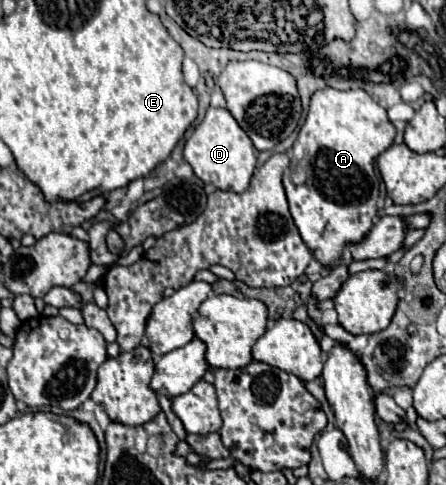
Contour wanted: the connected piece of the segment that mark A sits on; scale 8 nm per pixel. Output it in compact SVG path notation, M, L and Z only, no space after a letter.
M320 89L312 95L306 121L292 145L294 163L284 171L282 181L294 223L304 243L322 265L330 265L340 257L346 243L356 243L370 231L372 219L378 213L378 207L382 207L374 161L392 145L394 135L396 129L388 121L386 109L382 109L364 89Z

